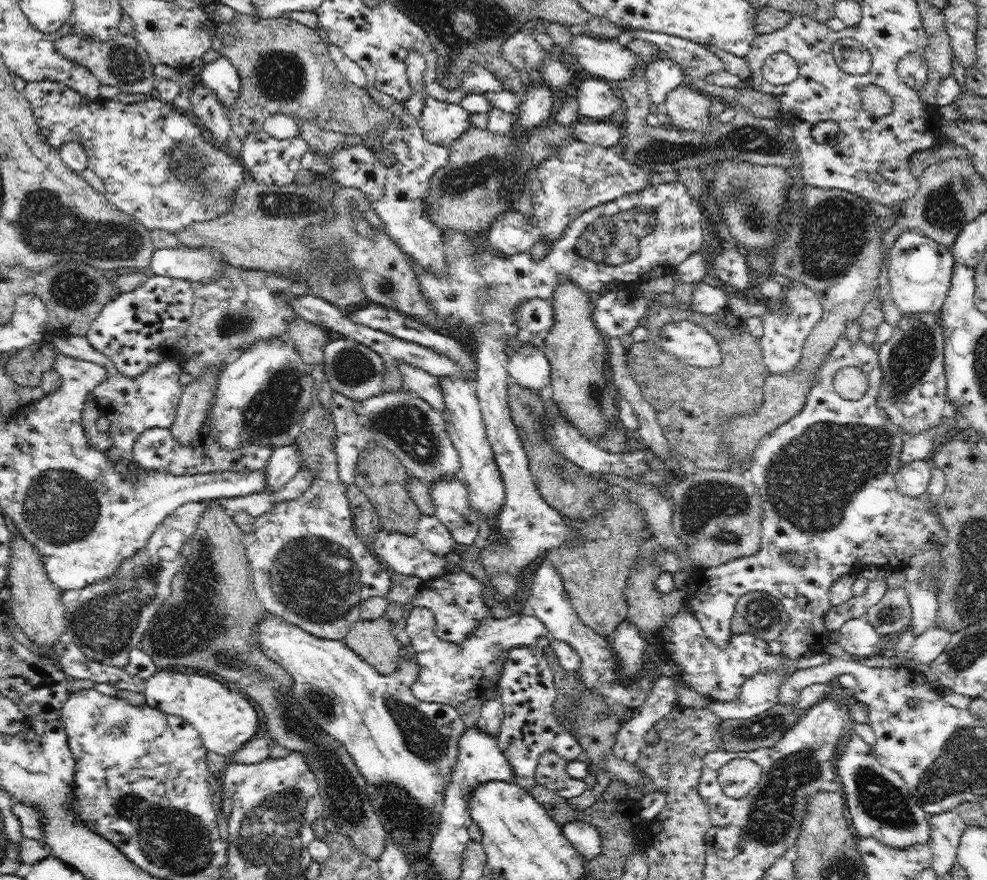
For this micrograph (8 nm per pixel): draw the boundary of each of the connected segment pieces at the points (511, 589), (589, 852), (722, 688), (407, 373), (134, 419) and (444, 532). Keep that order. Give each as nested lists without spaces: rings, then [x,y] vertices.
[[[682,182],[650,184],[642,190],[623,194],[616,200],[585,210],[563,230],[561,237],[549,247],[548,254],[540,260],[533,259],[527,251],[512,256],[493,254],[485,244],[485,236],[478,234],[471,238],[465,232],[444,230],[442,239],[444,244],[449,244],[444,252],[448,272],[436,276],[412,263],[420,279],[421,292],[433,303],[439,318],[451,326],[464,328],[476,339],[478,372],[474,385],[487,440],[503,478],[505,501],[495,520],[497,539],[480,552],[485,579],[476,579],[467,572],[445,571],[436,579],[424,580],[416,596],[408,604],[403,604],[402,618],[393,625],[402,646],[411,644],[405,626],[407,616],[414,607],[426,607],[434,613],[434,633],[440,639],[461,643],[477,627],[481,618],[490,617],[489,608],[484,603],[485,592],[489,595],[498,591],[508,597],[514,596],[519,588],[516,578],[532,565],[543,550],[568,546],[576,538],[576,531],[572,531],[563,514],[541,497],[511,419],[506,384],[509,372],[505,368],[510,356],[505,342],[512,340],[519,332],[516,308],[524,300],[532,298],[551,301],[562,280],[569,280],[584,293],[589,293],[600,291],[609,282],[620,282],[629,288],[666,274],[673,275],[683,260],[700,250],[709,233],[706,230],[707,219],[707,205],[693,203]]]
[[[572,821],[560,825],[568,841],[584,855],[587,861],[596,858],[602,852],[600,832],[594,824],[586,821]]]
[[[688,606],[679,608],[671,617],[667,618],[667,625],[658,630],[651,643],[657,648],[658,654],[668,663],[675,672],[673,678],[685,687],[690,687],[696,693],[709,695],[718,702],[731,702],[740,696],[742,683],[755,672],[773,671],[784,665],[794,665],[798,669],[818,666],[829,661],[832,657],[825,651],[807,653],[798,656],[796,660],[783,660],[781,653],[772,654],[768,650],[765,640],[756,638],[750,633],[731,634],[728,644],[720,647],[706,637],[698,617],[688,609]]]
[[[400,361],[400,375],[403,388],[422,397],[430,406],[443,412],[444,401],[441,388],[436,377],[416,366]]]
[[[54,335],[49,344],[54,350],[70,358],[78,358],[102,366],[107,375],[93,390],[95,402],[101,415],[110,420],[110,438],[114,445],[108,449],[108,455],[112,459],[124,458],[124,461],[133,458],[133,446],[144,430],[152,428],[171,428],[177,412],[183,386],[180,383],[182,368],[180,360],[170,358],[152,366],[147,372],[134,378],[126,378],[120,375],[114,363],[106,355],[94,351],[86,336],[76,337],[73,335]]]
[[[422,515],[418,519],[415,537],[434,554],[445,555],[459,549],[448,527],[435,516]]]

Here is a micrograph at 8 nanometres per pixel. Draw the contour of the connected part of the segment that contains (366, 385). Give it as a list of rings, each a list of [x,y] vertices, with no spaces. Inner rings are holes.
[[[342,337],[328,341],[324,347],[324,375],[331,387],[352,400],[364,400],[383,391],[385,362],[373,348],[357,342],[354,338]]]

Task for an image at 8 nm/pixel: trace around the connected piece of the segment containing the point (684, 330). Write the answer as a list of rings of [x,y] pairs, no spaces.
[[[672,322],[663,329],[660,347],[690,366],[716,368],[722,364],[717,340],[704,328],[692,322]]]

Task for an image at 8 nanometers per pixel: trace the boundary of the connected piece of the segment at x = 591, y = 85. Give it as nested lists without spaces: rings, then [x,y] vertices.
[[[604,78],[586,79],[575,87],[579,114],[604,121],[612,113],[616,113],[623,103],[614,85],[608,84]]]

